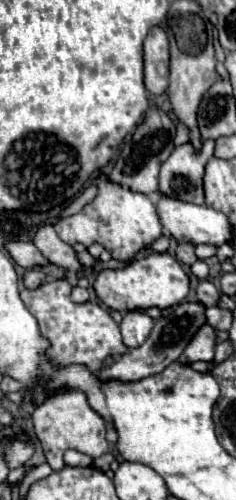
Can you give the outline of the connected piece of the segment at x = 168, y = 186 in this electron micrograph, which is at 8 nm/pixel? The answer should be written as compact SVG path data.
M202 141L202 149L196 149L192 143L178 145L172 155L162 163L160 169L160 193L168 197L176 197L182 201L190 201L196 205L204 205L204 189L202 177L208 159L214 155L214 141Z

